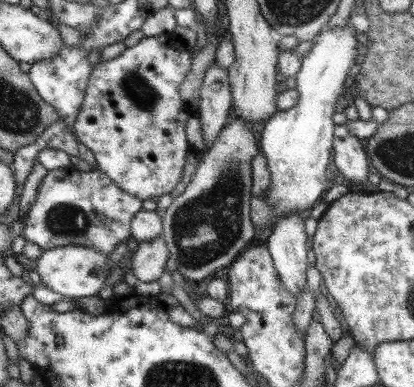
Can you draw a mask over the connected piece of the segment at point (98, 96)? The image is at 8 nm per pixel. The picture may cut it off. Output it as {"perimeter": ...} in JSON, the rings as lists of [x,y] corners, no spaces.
{"perimeter":[[[166,32],[160,33],[158,36],[142,37],[136,46],[125,48],[117,58],[99,62],[99,64],[91,67],[85,96],[80,111],[76,116],[75,124],[71,128],[78,142],[84,144],[88,151],[92,152],[94,160],[97,162],[97,169],[102,172],[102,174],[108,176],[107,178],[110,179],[113,184],[116,184],[120,190],[130,196],[138,198],[140,201],[169,194],[174,189],[174,186],[177,186],[178,182],[181,181],[186,156],[194,151],[185,137],[185,125],[190,116],[192,116],[193,111],[182,102],[178,95],[178,86],[183,82],[183,79],[186,77],[191,67],[191,56],[188,47],[178,35],[173,32]]]}

